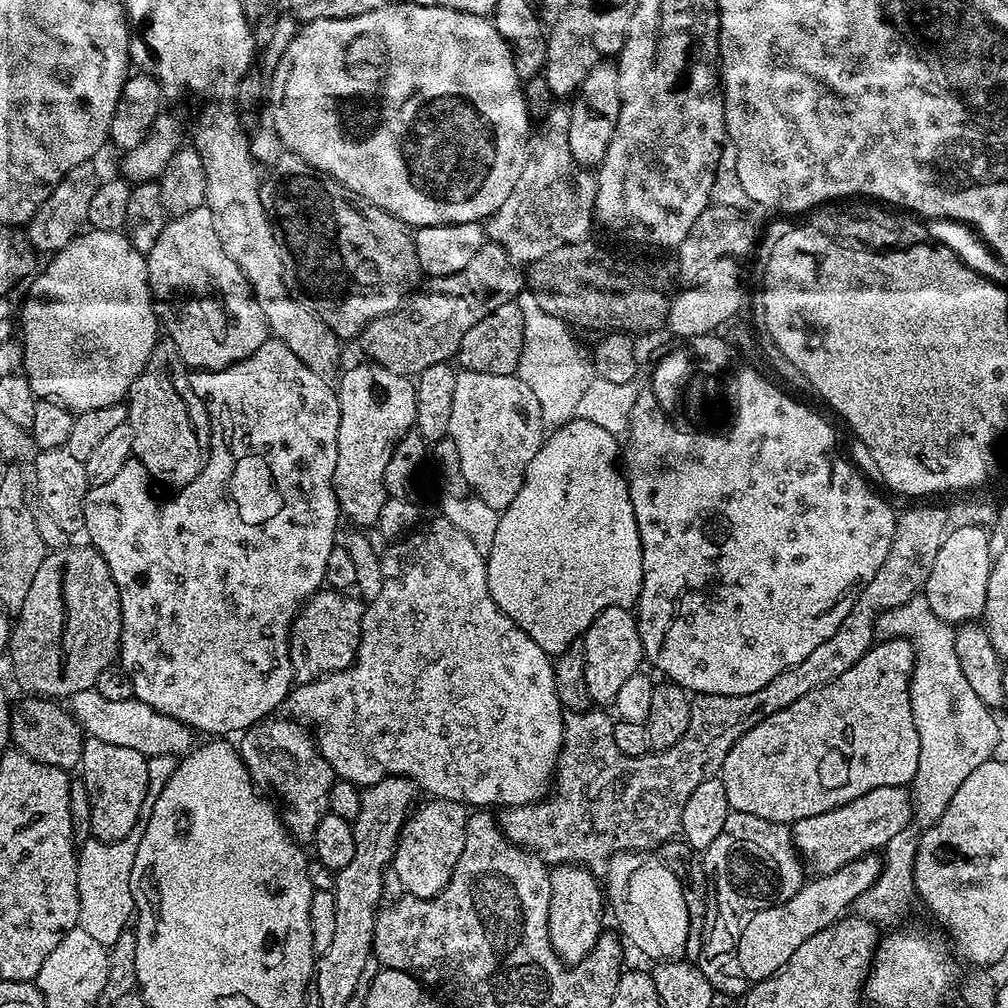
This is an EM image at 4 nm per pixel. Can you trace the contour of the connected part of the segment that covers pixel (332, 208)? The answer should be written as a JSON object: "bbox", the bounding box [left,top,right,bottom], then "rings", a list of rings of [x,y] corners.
{"bbox":[260,151,422,342],"rings":[[[285,151],[281,159],[276,164],[271,165],[269,172],[272,173],[266,176],[260,185],[260,197],[262,198],[262,206],[268,215],[268,221],[272,223],[274,238],[278,242],[278,250],[282,254],[284,284],[301,304],[308,307],[319,320],[326,322],[326,326],[330,326],[330,330],[334,330],[334,334],[339,336],[341,341],[348,342],[352,339],[355,341],[370,322],[374,322],[391,312],[396,312],[400,305],[405,303],[413,292],[417,291],[422,280],[422,273],[418,262],[418,250],[414,250],[414,232],[409,225],[403,224],[398,218],[394,218],[394,214],[381,208],[369,207],[368,213],[363,216],[359,208],[362,204],[360,197],[354,196],[351,190],[343,188],[334,177],[327,176],[325,172],[319,172],[317,168],[310,166],[301,156],[295,156],[293,152]]]}

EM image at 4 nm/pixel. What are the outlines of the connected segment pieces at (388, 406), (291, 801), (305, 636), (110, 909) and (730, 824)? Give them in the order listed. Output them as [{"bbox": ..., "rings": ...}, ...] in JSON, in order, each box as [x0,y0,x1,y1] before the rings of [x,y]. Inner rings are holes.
[{"bbox":[332,367,416,530],"rings":[[[345,367],[339,373],[340,384],[336,388],[340,407],[338,462],[332,475],[332,486],[336,490],[336,501],[340,504],[343,519],[360,530],[378,524],[386,499],[384,471],[396,449],[397,440],[413,431],[416,422],[415,383],[407,380],[403,371],[367,367]]]},{"bbox":[238,718,338,842],"rings":[[[269,718],[244,729],[238,751],[253,785],[260,790],[269,788],[280,799],[278,808],[289,837],[297,842],[311,842],[318,822],[329,811],[331,788],[338,777],[320,755],[309,729],[295,719],[284,719]]]},{"bbox":[288,590,365,684],"rings":[[[321,590],[304,603],[288,639],[292,679],[296,684],[309,684],[348,668],[356,661],[360,631],[364,629],[365,601],[344,590]]]},{"bbox":[76,832,140,946],"rings":[[[140,832],[126,834],[126,838],[107,844],[104,840],[85,840],[79,845],[76,857],[78,870],[78,898],[80,899],[80,922],[78,927],[86,930],[98,942],[111,946],[120,935],[133,923],[136,903],[132,897],[131,871],[134,870],[134,854],[138,854]]]},{"bbox":[706,811,805,899],"rings":[[[729,811],[726,826],[722,826],[722,834],[710,842],[706,860],[714,862],[718,875],[723,877],[727,874],[729,879],[740,884],[740,888],[744,888],[744,884],[756,884],[760,892],[776,892],[777,898],[787,896],[790,899],[800,894],[805,887],[805,865],[801,853],[792,842],[791,827],[758,818],[754,814]]]}]

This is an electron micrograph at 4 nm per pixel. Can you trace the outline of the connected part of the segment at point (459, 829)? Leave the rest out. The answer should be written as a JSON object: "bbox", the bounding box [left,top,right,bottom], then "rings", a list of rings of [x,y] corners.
{"bbox":[390,798,470,900],"rings":[[[432,798],[427,802],[429,804],[421,803],[404,823],[400,839],[396,841],[396,857],[390,865],[391,871],[396,871],[396,880],[404,887],[403,891],[423,900],[437,896],[450,882],[454,866],[458,866],[458,858],[462,858],[470,815],[465,805],[453,800]]]}

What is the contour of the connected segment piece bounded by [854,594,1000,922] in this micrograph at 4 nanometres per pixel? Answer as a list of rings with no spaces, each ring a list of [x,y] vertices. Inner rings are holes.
[[[923,594],[915,596],[901,608],[891,608],[880,613],[876,617],[876,630],[881,637],[903,638],[909,640],[914,646],[916,665],[910,682],[910,706],[914,714],[914,726],[918,730],[918,770],[910,785],[914,805],[911,826],[902,830],[902,834],[894,834],[894,838],[890,838],[890,842],[882,849],[883,868],[880,876],[854,904],[855,911],[859,915],[873,922],[880,922],[880,919],[890,919],[892,912],[897,912],[900,916],[907,914],[908,907],[911,906],[916,896],[918,882],[914,878],[914,862],[920,845],[921,830],[934,826],[938,818],[942,818],[958,786],[962,786],[962,782],[966,782],[967,776],[973,770],[978,770],[982,762],[993,759],[997,755],[996,747],[1000,744],[1000,724],[992,717],[995,716],[993,709],[987,708],[982,698],[974,694],[974,689],[968,685],[966,677],[962,675],[962,665],[958,662],[957,651],[954,650],[956,628],[935,613]]]

